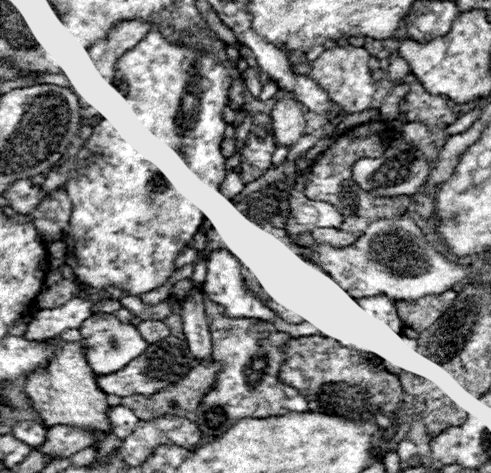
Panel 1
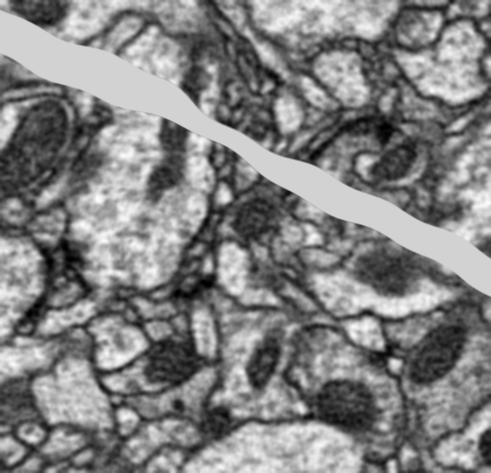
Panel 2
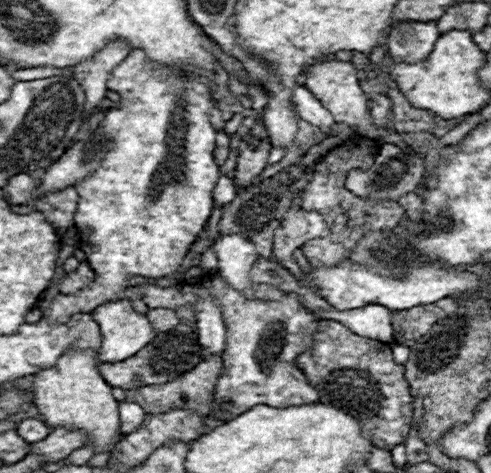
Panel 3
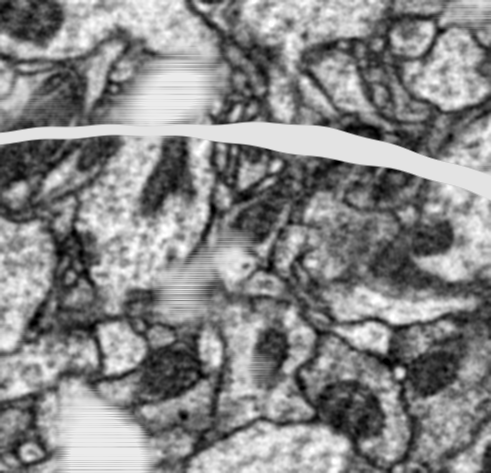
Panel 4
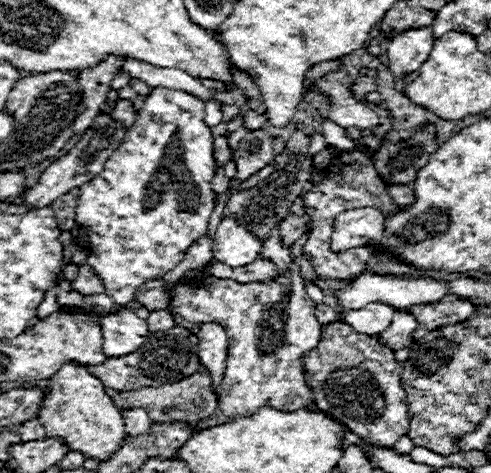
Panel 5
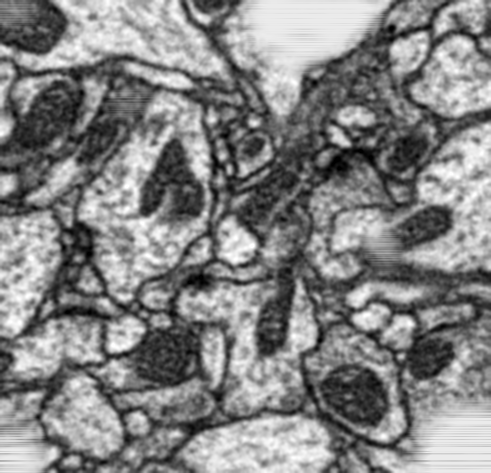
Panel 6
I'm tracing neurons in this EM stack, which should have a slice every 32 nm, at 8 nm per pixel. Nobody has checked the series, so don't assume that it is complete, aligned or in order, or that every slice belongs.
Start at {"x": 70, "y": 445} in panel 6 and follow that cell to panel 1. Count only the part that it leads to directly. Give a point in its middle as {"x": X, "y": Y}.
{"x": 66, "y": 394}

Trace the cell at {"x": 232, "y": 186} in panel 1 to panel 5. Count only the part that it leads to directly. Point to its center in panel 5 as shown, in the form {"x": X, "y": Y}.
{"x": 220, "y": 183}

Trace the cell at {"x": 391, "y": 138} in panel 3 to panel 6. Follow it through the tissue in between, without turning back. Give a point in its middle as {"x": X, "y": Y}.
{"x": 349, "y": 116}

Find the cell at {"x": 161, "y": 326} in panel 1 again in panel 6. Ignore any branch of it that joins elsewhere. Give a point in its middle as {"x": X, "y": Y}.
{"x": 160, "y": 322}

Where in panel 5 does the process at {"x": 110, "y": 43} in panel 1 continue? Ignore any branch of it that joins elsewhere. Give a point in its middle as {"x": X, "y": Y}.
{"x": 96, "y": 83}

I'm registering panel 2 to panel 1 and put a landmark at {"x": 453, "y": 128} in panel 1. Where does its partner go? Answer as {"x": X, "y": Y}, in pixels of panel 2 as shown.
{"x": 448, "y": 129}

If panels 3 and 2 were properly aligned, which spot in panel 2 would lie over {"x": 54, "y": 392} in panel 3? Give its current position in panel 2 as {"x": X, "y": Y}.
{"x": 52, "y": 396}

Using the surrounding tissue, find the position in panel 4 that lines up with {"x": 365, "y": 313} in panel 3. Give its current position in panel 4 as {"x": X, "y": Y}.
{"x": 364, "y": 328}

